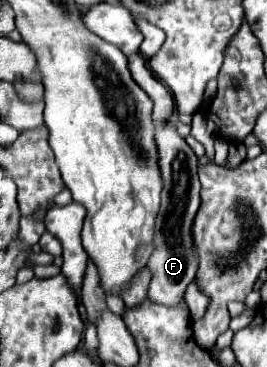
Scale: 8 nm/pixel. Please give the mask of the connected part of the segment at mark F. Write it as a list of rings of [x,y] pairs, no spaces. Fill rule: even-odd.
[[[161,125],[155,129],[155,141],[159,147],[159,167],[163,173],[163,201],[157,215],[155,227],[155,251],[147,263],[153,273],[149,285],[149,301],[177,307],[183,303],[183,295],[187,285],[193,281],[197,271],[197,259],[193,249],[191,227],[195,219],[195,211],[199,209],[199,179],[197,179],[197,157],[191,147],[179,137],[173,125]]]

